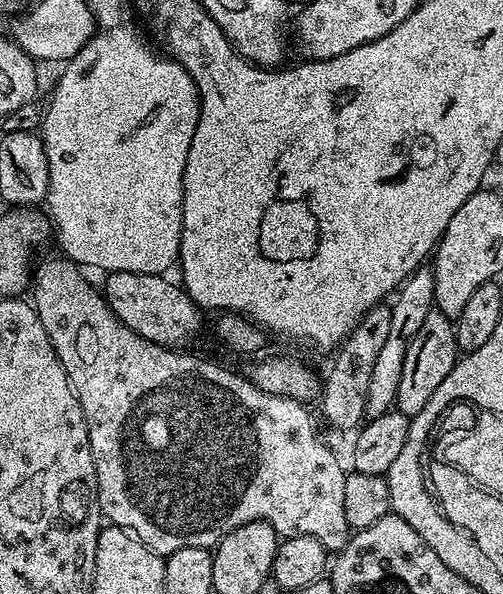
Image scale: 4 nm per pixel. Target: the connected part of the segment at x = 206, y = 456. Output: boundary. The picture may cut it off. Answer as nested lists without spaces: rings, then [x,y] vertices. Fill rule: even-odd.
[[[63,255],[48,257],[37,264],[34,276],[30,281],[30,304],[35,309],[38,319],[42,319],[42,327],[46,327],[46,335],[50,335],[50,343],[66,371],[66,379],[76,392],[78,403],[82,407],[82,415],[86,419],[90,451],[94,455],[94,471],[98,479],[98,503],[105,522],[127,529],[133,537],[137,537],[147,549],[167,558],[174,551],[182,551],[182,547],[202,547],[211,550],[230,531],[242,527],[251,521],[265,521],[274,527],[281,538],[294,535],[310,535],[318,539],[329,551],[339,551],[348,542],[350,530],[346,523],[346,469],[340,466],[332,449],[316,434],[316,425],[301,402],[289,397],[279,397],[267,393],[257,387],[247,376],[239,377],[212,361],[203,361],[188,351],[177,351],[166,345],[155,345],[142,335],[130,331],[112,313],[112,308],[104,302],[104,294],[84,278],[85,270],[75,261]]]

